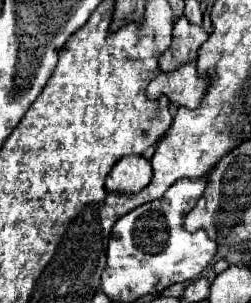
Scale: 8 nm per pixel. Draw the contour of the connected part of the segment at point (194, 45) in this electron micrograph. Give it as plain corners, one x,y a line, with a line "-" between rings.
183,16
173,24
173,42
159,56
159,68
169,72
169,68
177,68
185,60
195,60
199,46
209,38
209,34
195,24
189,24

